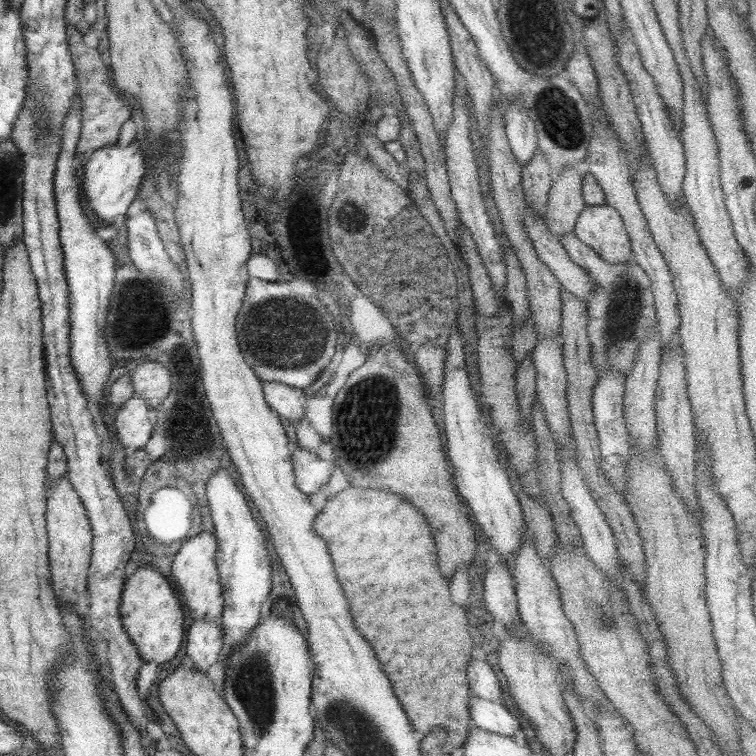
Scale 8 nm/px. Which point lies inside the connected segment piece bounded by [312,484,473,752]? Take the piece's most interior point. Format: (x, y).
(381, 548)

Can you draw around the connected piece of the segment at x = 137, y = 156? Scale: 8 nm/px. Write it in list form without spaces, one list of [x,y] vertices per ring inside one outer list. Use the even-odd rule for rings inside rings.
[[[135,141],[125,148],[116,143],[94,151],[85,164],[80,165],[80,190],[85,197],[85,204],[99,220],[117,224],[126,214],[128,206],[138,193],[141,178],[147,174],[143,162],[146,156],[141,156],[142,144]]]

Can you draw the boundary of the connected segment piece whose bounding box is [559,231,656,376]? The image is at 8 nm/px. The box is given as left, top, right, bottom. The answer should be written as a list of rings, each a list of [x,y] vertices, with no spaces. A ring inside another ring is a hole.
[[[573,231],[562,234],[559,240],[568,257],[586,272],[593,283],[586,302],[586,333],[591,364],[597,373],[616,370],[625,376],[633,366],[639,345],[648,336],[648,328],[656,322],[654,296],[649,278],[633,261],[621,265],[609,265],[602,261],[592,248],[576,239]]]

